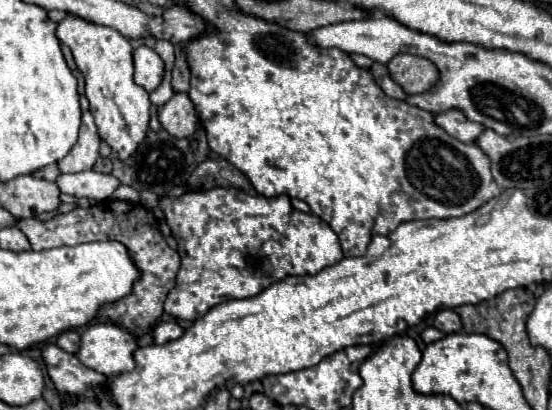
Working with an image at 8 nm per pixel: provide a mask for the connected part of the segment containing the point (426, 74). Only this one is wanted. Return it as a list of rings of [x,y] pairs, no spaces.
[[[397,54],[387,64],[391,78],[407,92],[421,94],[427,92],[439,78],[437,68],[429,60],[421,60],[421,56],[413,54]]]

